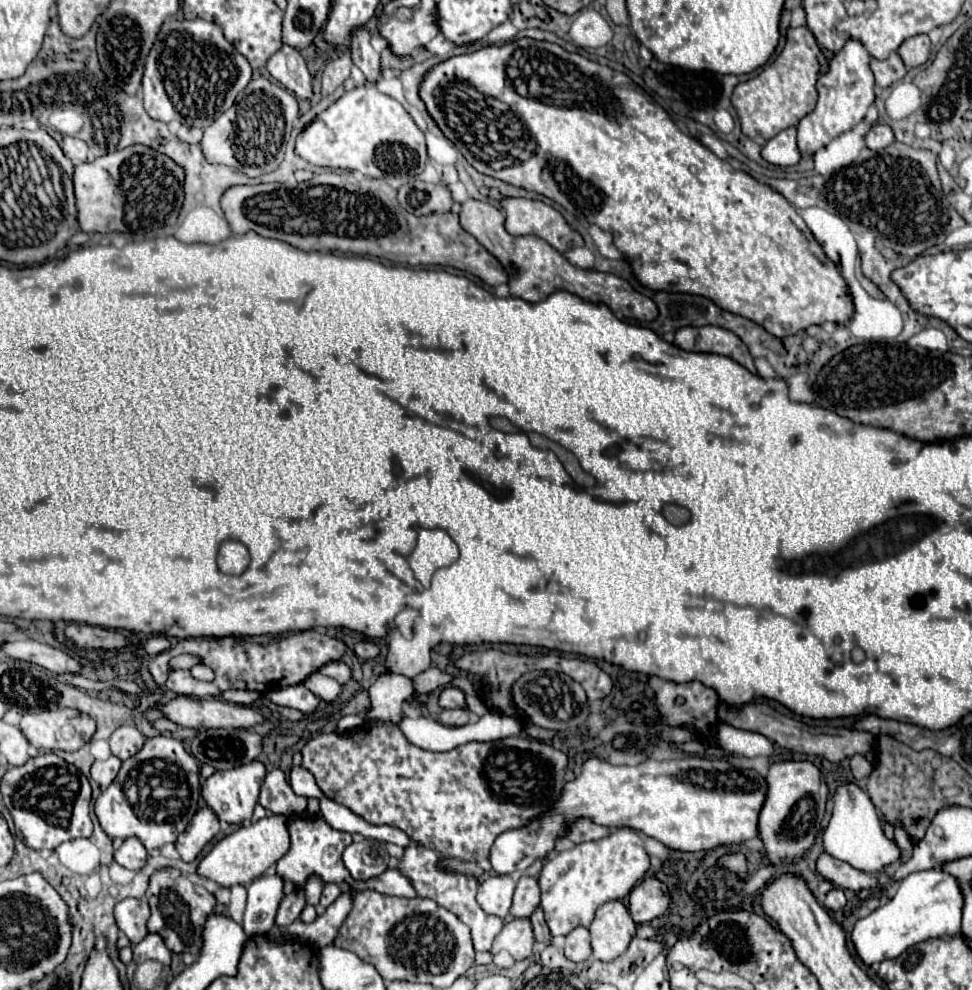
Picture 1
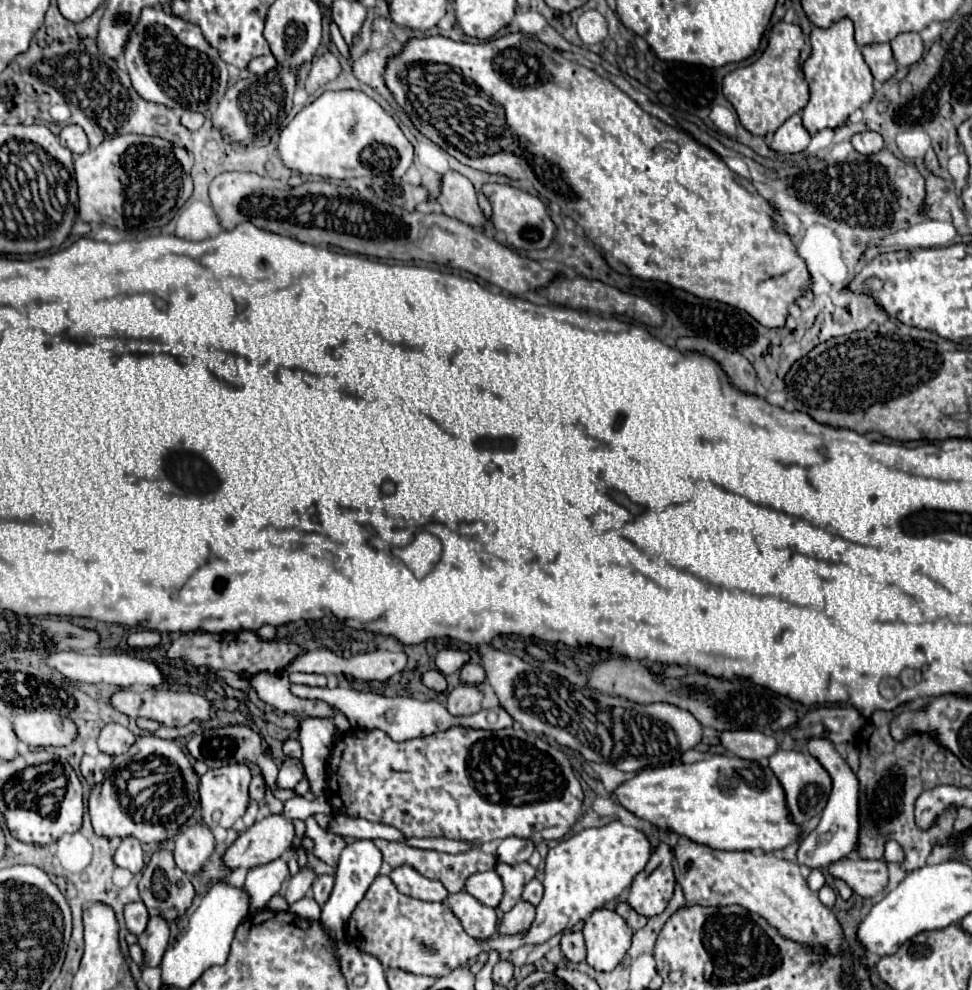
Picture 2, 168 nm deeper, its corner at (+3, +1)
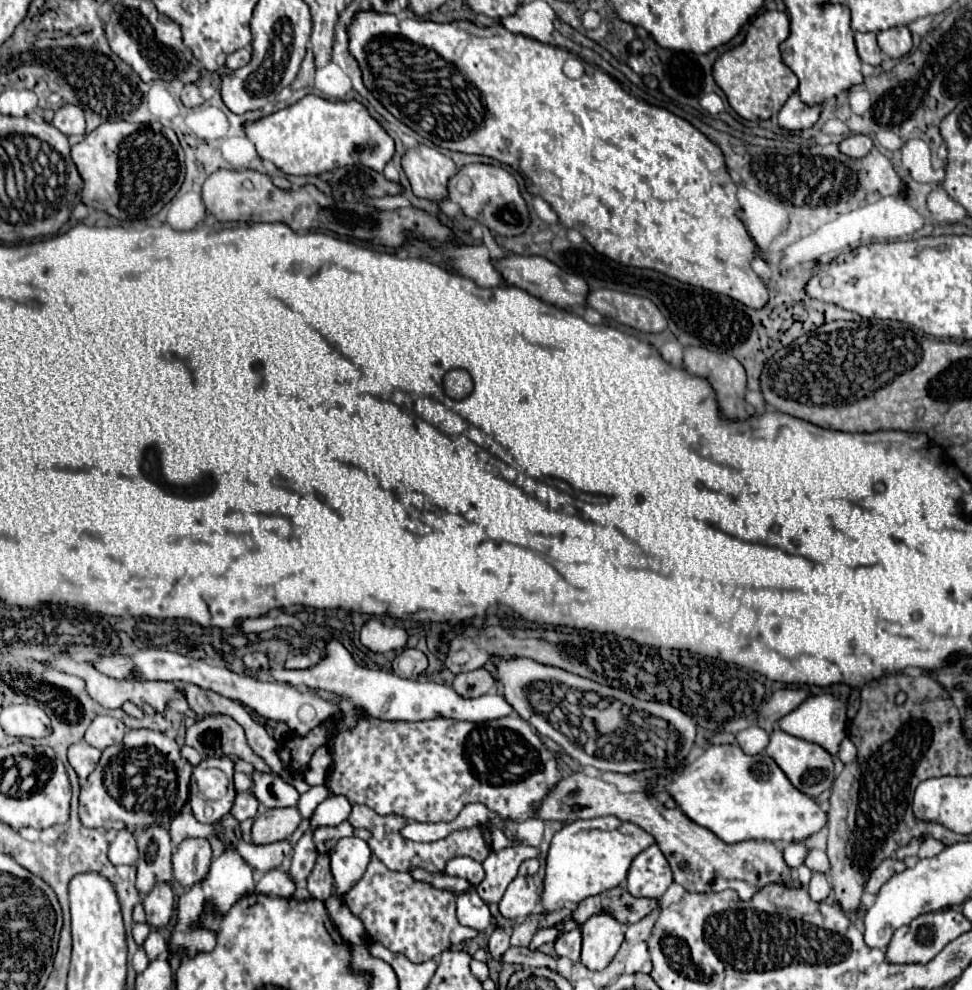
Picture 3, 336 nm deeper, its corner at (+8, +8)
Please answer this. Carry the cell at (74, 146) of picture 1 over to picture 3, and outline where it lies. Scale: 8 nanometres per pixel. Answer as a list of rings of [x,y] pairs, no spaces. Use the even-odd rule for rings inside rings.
[[[63,105],[61,109],[55,111],[53,125],[59,127],[65,135],[85,135],[85,117],[83,111],[75,105]]]

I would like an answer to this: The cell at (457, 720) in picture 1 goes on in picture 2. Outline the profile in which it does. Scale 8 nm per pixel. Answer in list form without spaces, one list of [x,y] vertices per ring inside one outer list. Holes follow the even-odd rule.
[[[460,684],[448,694],[446,708],[450,714],[468,716],[468,714],[476,714],[482,710],[482,700],[484,700],[484,692],[478,686]]]

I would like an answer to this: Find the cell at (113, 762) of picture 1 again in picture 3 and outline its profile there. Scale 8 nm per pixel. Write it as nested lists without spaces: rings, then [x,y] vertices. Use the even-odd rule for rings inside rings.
[[[81,741],[77,745],[71,745],[67,755],[69,755],[69,763],[77,771],[79,779],[85,781],[91,775],[91,771],[95,769],[95,765],[97,765],[97,761],[101,757],[101,751],[95,749],[95,747],[91,747],[89,743]]]

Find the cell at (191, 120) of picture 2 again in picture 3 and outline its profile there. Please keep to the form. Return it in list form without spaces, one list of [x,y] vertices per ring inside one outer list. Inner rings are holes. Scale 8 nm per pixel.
[[[191,85],[191,87],[183,87],[183,91],[181,91],[181,103],[185,105],[185,107],[199,107],[199,105],[203,105],[203,97],[199,95],[199,89],[197,89],[197,85]]]

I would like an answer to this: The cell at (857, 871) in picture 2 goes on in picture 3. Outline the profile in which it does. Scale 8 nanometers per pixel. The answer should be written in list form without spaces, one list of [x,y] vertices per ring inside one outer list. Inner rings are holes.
[[[883,859],[873,871],[871,871],[871,875],[869,875],[869,879],[865,881],[865,891],[869,891],[869,893],[877,893],[897,871],[901,871],[901,869],[905,869],[905,863],[903,863],[903,867],[901,867],[901,861],[897,861],[897,859]]]

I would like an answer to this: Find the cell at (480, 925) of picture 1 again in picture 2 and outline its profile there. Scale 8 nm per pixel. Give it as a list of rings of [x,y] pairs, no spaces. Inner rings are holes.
[[[468,892],[450,894],[446,902],[454,910],[454,914],[460,918],[468,936],[486,940],[496,932],[496,910],[490,906],[484,906],[482,902],[472,898]]]

